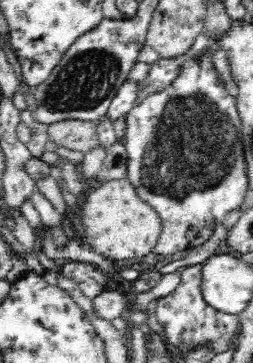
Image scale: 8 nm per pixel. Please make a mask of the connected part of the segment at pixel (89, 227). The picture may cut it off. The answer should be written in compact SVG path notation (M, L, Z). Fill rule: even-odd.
M127 179L93 183L92 190L86 194L80 209L76 209L71 219L80 224L80 240L88 244L90 250L113 260L116 264L124 258L135 261L148 255L161 230L158 215L149 204L138 199L134 186Z

